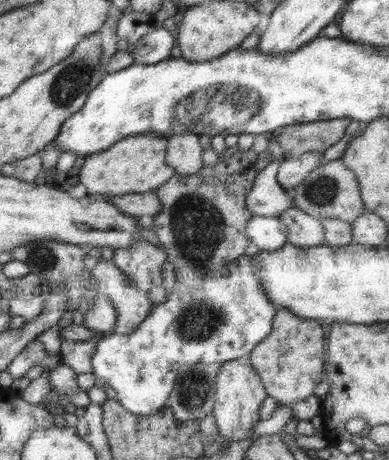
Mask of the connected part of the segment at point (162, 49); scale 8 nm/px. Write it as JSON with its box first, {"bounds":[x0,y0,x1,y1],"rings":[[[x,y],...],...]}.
{"bounds":[134,28,174,65],"rings":[[[158,28],[143,35],[134,44],[134,62],[140,65],[153,65],[171,58],[174,36],[165,28]]]}

